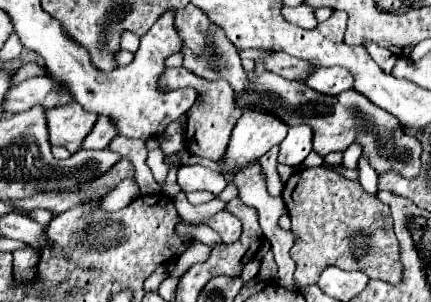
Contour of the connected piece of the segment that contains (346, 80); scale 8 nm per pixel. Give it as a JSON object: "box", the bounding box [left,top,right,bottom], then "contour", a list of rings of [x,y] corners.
{"box":[302,66,352,96],"contour":[[[314,66],[314,70],[308,72],[308,76],[302,80],[302,84],[306,84],[308,88],[312,88],[320,94],[336,96],[336,94],[352,88],[352,76],[348,70],[344,70],[340,66],[330,66],[330,68]]]}

